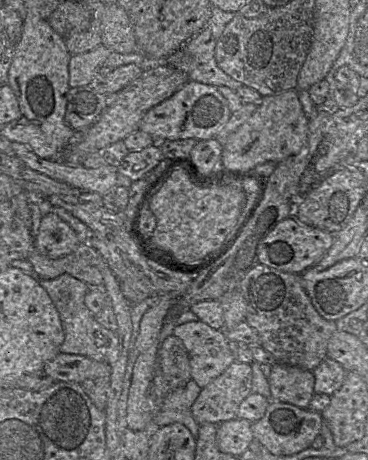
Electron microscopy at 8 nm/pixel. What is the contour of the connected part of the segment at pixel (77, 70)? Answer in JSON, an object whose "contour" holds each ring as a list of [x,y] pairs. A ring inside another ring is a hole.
{"contour":[[[101,44],[91,51],[71,56],[68,66],[69,86],[76,88],[89,85],[110,53],[111,51]]]}

